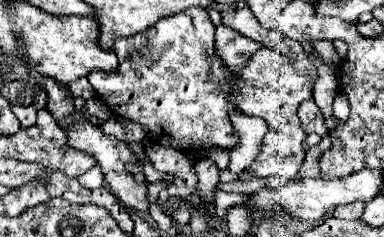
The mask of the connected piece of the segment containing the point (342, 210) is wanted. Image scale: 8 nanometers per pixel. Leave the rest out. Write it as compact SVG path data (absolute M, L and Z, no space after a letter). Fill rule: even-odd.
M342 204L334 208L334 216L342 220L360 220L362 212L364 212L364 204Z

